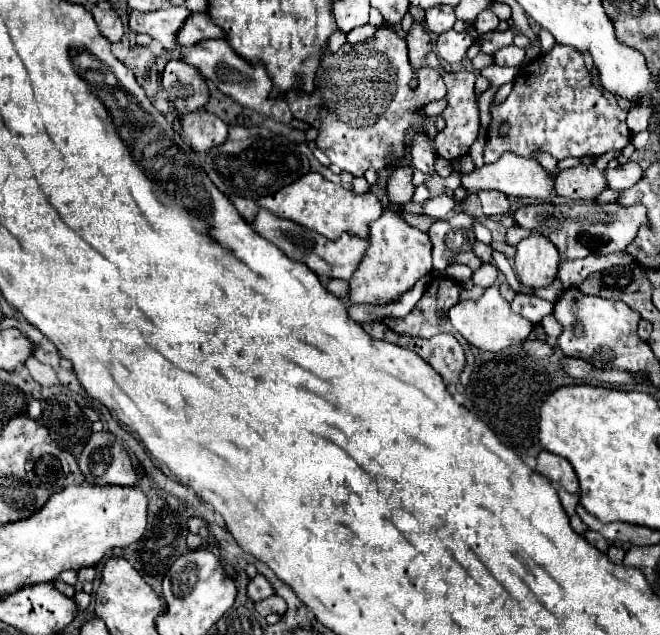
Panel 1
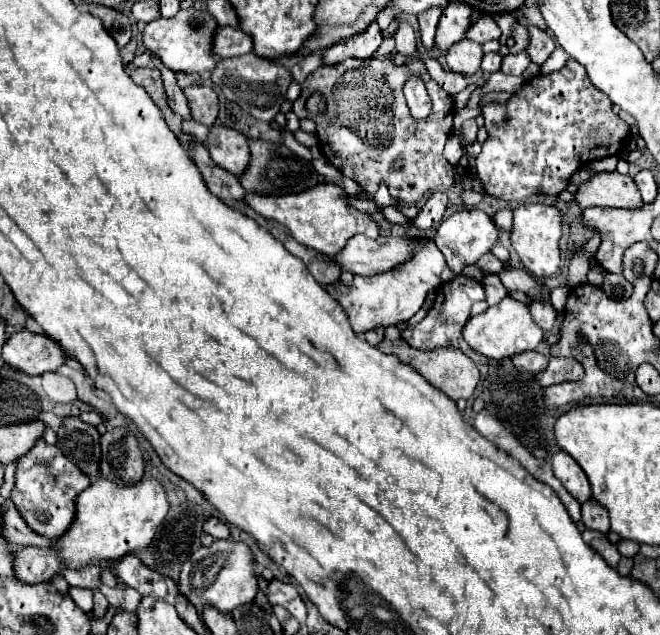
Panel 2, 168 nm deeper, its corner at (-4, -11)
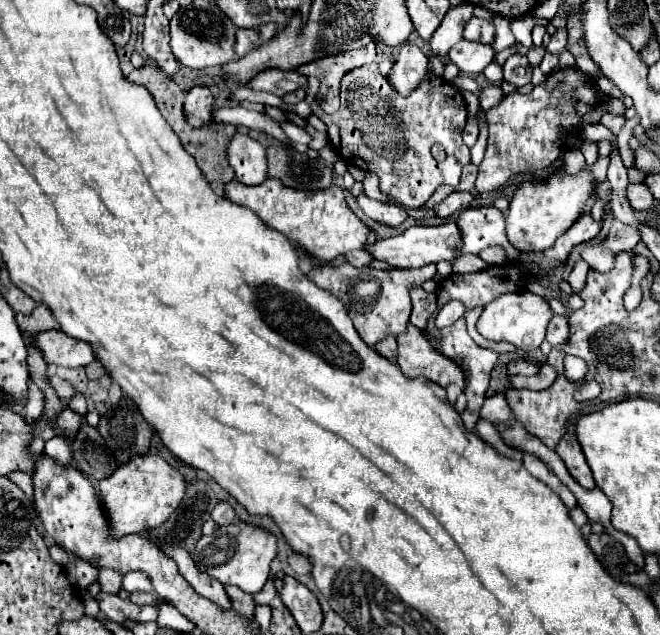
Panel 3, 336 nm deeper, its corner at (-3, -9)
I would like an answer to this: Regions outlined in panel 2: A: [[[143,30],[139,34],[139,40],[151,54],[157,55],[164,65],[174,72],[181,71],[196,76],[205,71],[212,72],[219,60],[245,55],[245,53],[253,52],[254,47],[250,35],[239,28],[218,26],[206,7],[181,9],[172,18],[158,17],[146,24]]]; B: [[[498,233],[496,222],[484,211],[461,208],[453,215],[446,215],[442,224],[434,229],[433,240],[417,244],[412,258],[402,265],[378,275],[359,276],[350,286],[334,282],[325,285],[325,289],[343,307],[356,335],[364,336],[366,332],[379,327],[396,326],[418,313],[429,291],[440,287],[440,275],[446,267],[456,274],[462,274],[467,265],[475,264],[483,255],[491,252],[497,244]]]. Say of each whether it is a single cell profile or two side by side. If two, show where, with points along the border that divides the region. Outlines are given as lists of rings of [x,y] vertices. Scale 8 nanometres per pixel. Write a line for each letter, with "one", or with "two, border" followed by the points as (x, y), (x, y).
A: two, border (219, 26), (214, 31), (212, 47), (212, 52), (218, 60)
B: two, border (433, 239), (441, 253), (447, 266)

